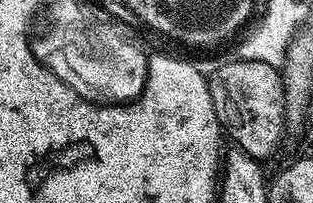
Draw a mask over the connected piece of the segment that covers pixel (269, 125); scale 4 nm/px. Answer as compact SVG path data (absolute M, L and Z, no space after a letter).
M240 57L234 59L235 62L227 62L224 66L219 66L215 70L215 75L210 75L207 87L209 88L209 96L213 100L213 108L217 112L217 120L219 121L220 127L225 131L226 137L231 138L236 142L234 144L240 151L243 151L249 157L256 158L258 160L266 160L271 153L274 152L275 148L279 144L279 140L283 136L283 130L285 131L285 115L283 113L283 76L282 73L276 67L270 66L267 63L263 63L261 60L247 60Z

